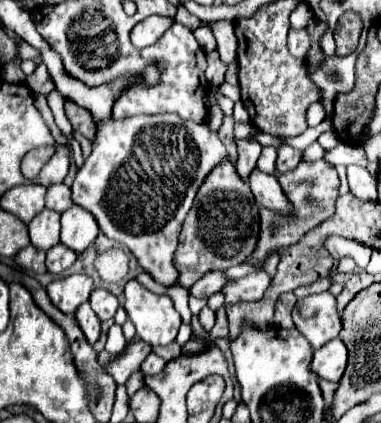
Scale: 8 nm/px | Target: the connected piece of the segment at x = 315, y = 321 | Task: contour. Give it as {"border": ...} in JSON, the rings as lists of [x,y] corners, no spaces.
{"border":[[[311,294],[297,300],[293,310],[295,328],[309,340],[313,350],[321,348],[341,332],[341,316],[333,294]]]}

